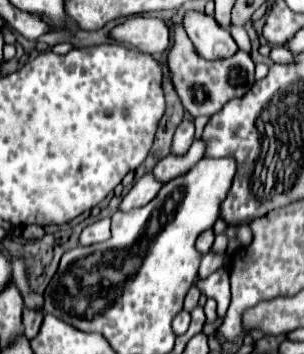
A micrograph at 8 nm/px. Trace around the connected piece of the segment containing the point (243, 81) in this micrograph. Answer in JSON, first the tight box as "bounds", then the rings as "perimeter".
{"bounds":[165,20,255,116],"perimeter":[[[165,20],[165,24],[169,26],[173,38],[173,46],[167,50],[167,66],[173,76],[173,86],[181,98],[181,104],[191,116],[213,116],[229,100],[241,98],[253,86],[255,64],[247,52],[237,50],[233,56],[223,60],[205,60],[197,56],[197,50],[181,24],[173,24],[169,20]]]}

